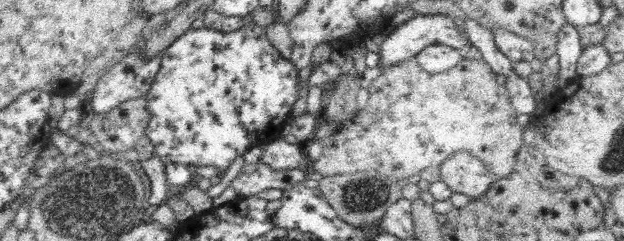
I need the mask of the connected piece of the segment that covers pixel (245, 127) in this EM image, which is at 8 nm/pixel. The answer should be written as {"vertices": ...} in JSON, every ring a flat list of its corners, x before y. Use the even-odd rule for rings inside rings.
{"vertices":[[254,21,246,22,242,28,238,28,238,30,232,32,222,32,207,28,191,28,187,30,163,52,160,70,154,77,151,89,144,96,147,99,147,109,151,112,151,119,147,122,148,126,145,128,145,131,155,147,155,154,165,163,217,166,218,168,227,169,248,148,268,144,281,136,283,127,287,124,288,116,290,116,292,105,298,100,301,90,307,85,306,80,300,80,299,71,300,69,290,59,284,58,275,49,273,44,268,40,264,29]]}

